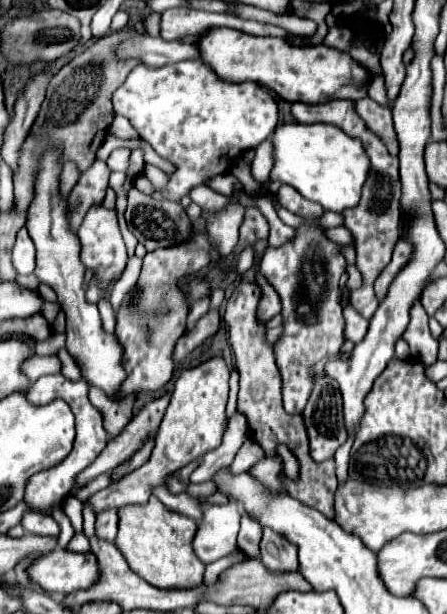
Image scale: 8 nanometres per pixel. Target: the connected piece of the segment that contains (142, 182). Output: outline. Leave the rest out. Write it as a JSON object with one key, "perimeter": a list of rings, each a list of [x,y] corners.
{"perimeter":[[[139,174],[139,176],[135,178],[133,186],[135,186],[139,192],[147,194],[147,196],[153,196],[153,194],[157,192],[157,188],[155,188],[155,186],[149,182],[149,178],[147,178],[147,176],[143,176],[143,174]]]}

